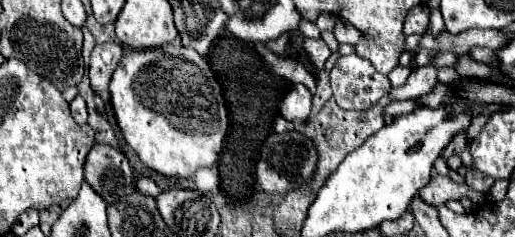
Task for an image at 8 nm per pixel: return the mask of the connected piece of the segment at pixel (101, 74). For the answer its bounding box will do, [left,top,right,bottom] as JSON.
[88,43,123,103]

